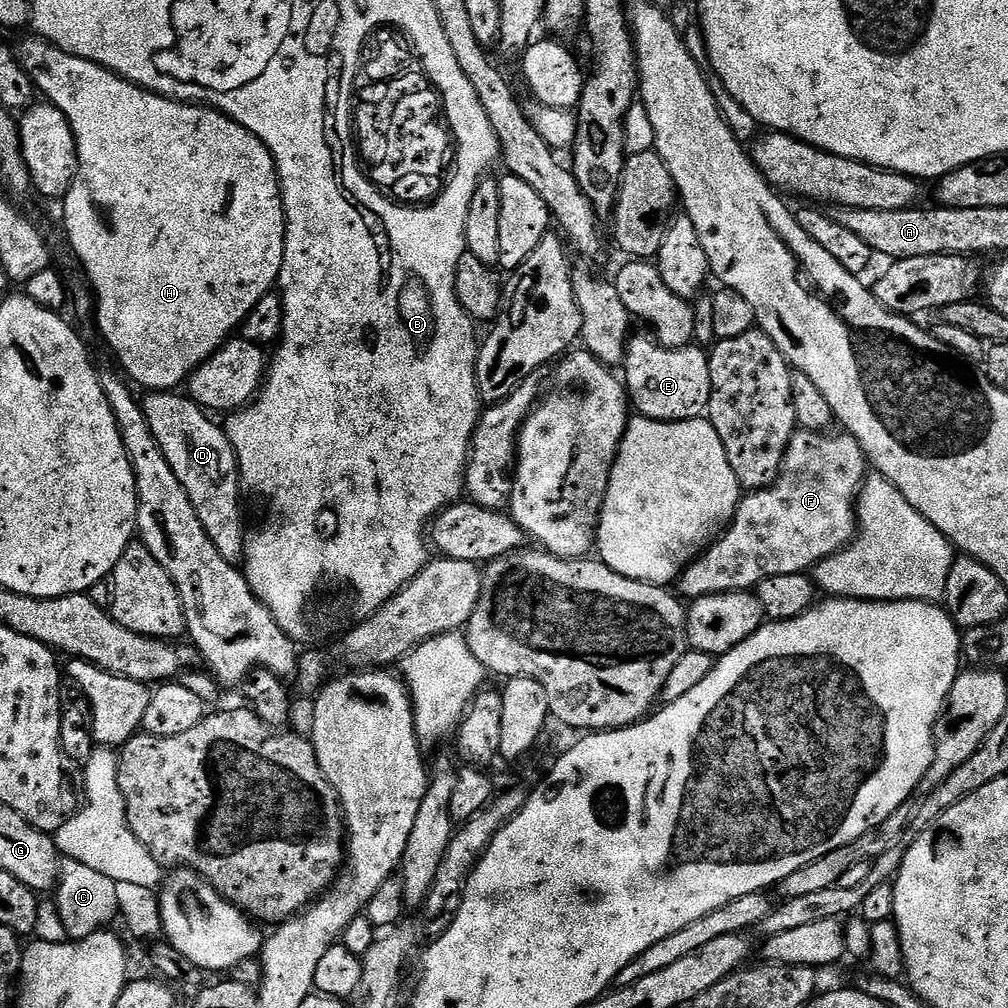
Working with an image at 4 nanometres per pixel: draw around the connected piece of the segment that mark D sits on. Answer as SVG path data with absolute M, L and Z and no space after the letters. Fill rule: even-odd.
M173 391L147 393L141 403L141 408L150 423L150 430L154 434L155 441L161 447L171 470L177 475L178 482L186 490L206 534L209 535L211 542L217 547L226 562L239 565L243 561L248 532L244 530L242 510L238 502L238 496L240 492L242 493L242 485L236 451L229 442L227 431L221 425L219 427L214 424L205 409L194 403L191 397L184 394L180 396L180 394Z

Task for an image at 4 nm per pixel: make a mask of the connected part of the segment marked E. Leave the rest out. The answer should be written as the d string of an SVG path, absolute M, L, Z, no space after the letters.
M645 336L629 339L624 354L622 380L631 407L647 420L701 419L707 413L712 393L709 353L699 346L663 348Z

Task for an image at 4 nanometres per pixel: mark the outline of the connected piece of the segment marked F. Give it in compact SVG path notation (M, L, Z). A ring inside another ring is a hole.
M797 430L794 433L784 455L779 478L768 488L749 491L736 507L736 517L723 535L680 573L678 592L681 597L746 592L755 589L766 578L774 578L778 574L808 572L851 542L857 529L856 498L865 476L869 475L870 465L864 451L849 432L840 430L837 433L837 436L830 436L827 431Z

